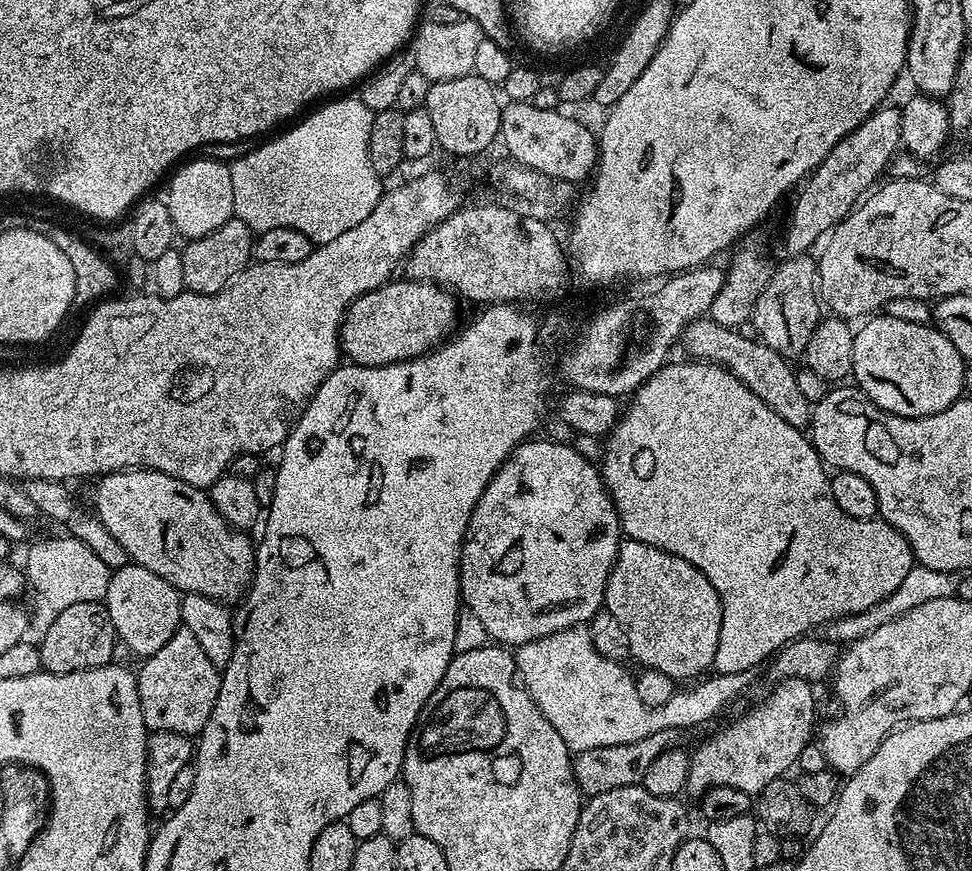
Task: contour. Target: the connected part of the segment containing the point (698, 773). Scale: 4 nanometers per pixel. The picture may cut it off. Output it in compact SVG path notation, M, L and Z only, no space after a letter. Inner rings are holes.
M780 680L777 688L761 704L741 714L737 720L720 728L709 740L704 740L690 756L687 795L699 798L714 786L730 786L749 794L758 794L770 782L781 779L788 767L799 761L802 750L813 739L812 723L816 720L816 700L812 697L813 685L807 680Z

